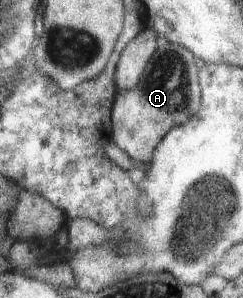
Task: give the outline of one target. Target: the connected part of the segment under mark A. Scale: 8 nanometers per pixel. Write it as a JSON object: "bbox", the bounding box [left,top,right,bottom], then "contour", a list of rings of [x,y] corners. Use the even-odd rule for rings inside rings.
{"bbox":[112,37,201,164],"contour":[[[160,37],[159,51],[153,55],[147,67],[147,73],[141,79],[141,85],[133,91],[124,90],[117,94],[112,115],[114,141],[135,161],[151,164],[157,146],[172,133],[172,130],[189,121],[199,111],[201,85],[199,85],[197,59],[189,48]],[[183,83],[185,83],[185,89],[183,89]]]}

